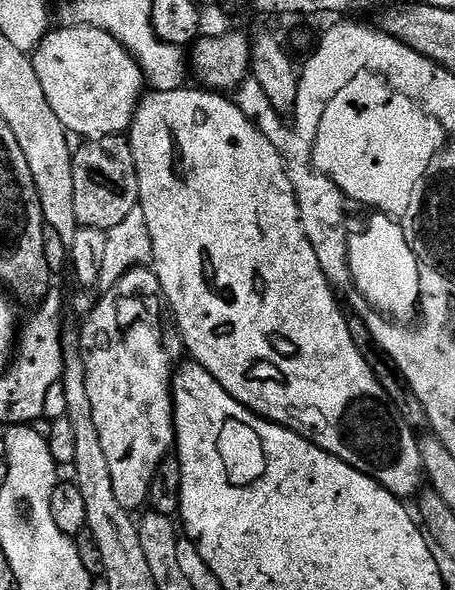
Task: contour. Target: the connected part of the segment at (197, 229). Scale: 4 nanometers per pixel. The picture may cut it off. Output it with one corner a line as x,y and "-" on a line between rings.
182,87
175,91
158,93
146,92
138,101
133,122
127,130
127,140
135,155
135,171
139,179
139,208
147,219
147,231
151,231
151,268
157,274
168,308
169,305
173,308
173,317
177,320
177,329
181,332
181,341
185,344
186,351
193,356
190,358
196,364
202,365
239,404
245,405
267,421
274,421
276,425
284,425
285,428
300,433
332,457
339,458
351,468
380,483
388,493
394,493
402,499
416,498
423,485
421,456
417,446
418,434
398,415
397,409
389,402
387,391
383,391
379,379
373,374
371,367
367,367
367,359
359,355
355,339
351,339
349,317
341,310
341,305
337,302
338,294
323,271
321,258
313,250
309,236
301,226
297,196
285,161
279,159
278,146
272,141
274,138
261,132
249,121
236,100
229,98
228,101
225,98
228,96
204,87
189,88

